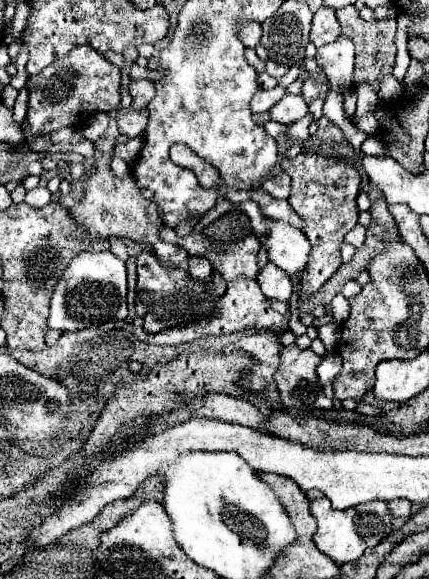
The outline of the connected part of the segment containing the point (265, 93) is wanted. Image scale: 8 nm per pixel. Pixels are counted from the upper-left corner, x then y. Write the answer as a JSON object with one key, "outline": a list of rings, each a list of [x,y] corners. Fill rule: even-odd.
{"outline":[[[272,88],[272,90],[258,90],[252,98],[252,112],[268,112],[282,96],[286,94],[284,88]]]}

